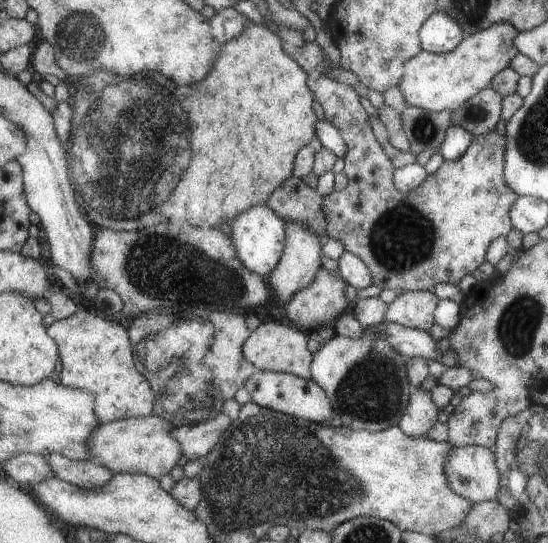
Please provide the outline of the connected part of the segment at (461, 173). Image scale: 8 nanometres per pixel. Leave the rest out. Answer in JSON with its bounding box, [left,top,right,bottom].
[278,26,520,291]

